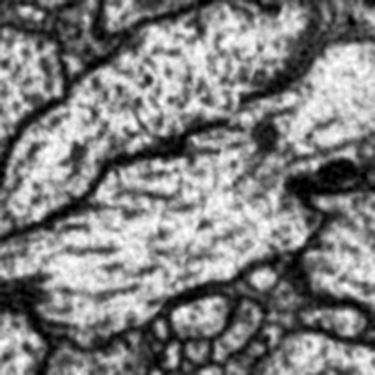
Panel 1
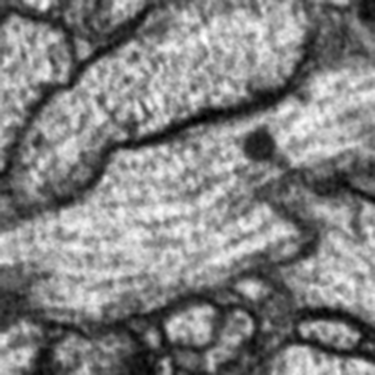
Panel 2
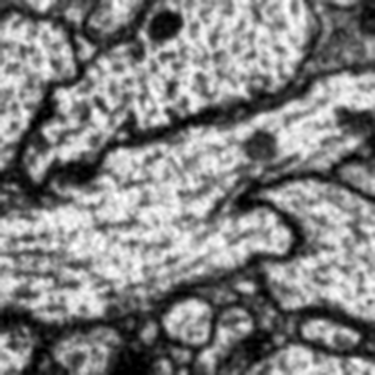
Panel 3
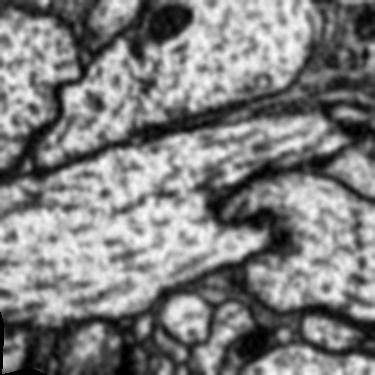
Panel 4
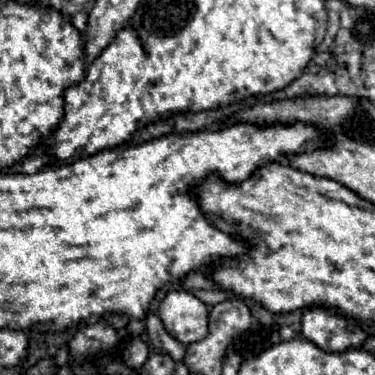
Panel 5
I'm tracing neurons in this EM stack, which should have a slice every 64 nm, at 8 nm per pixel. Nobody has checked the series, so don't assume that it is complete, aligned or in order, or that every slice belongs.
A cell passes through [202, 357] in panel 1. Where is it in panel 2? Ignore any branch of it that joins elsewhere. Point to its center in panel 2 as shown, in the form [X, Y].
[184, 358]

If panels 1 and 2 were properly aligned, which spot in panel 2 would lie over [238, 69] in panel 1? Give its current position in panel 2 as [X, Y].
[244, 57]

